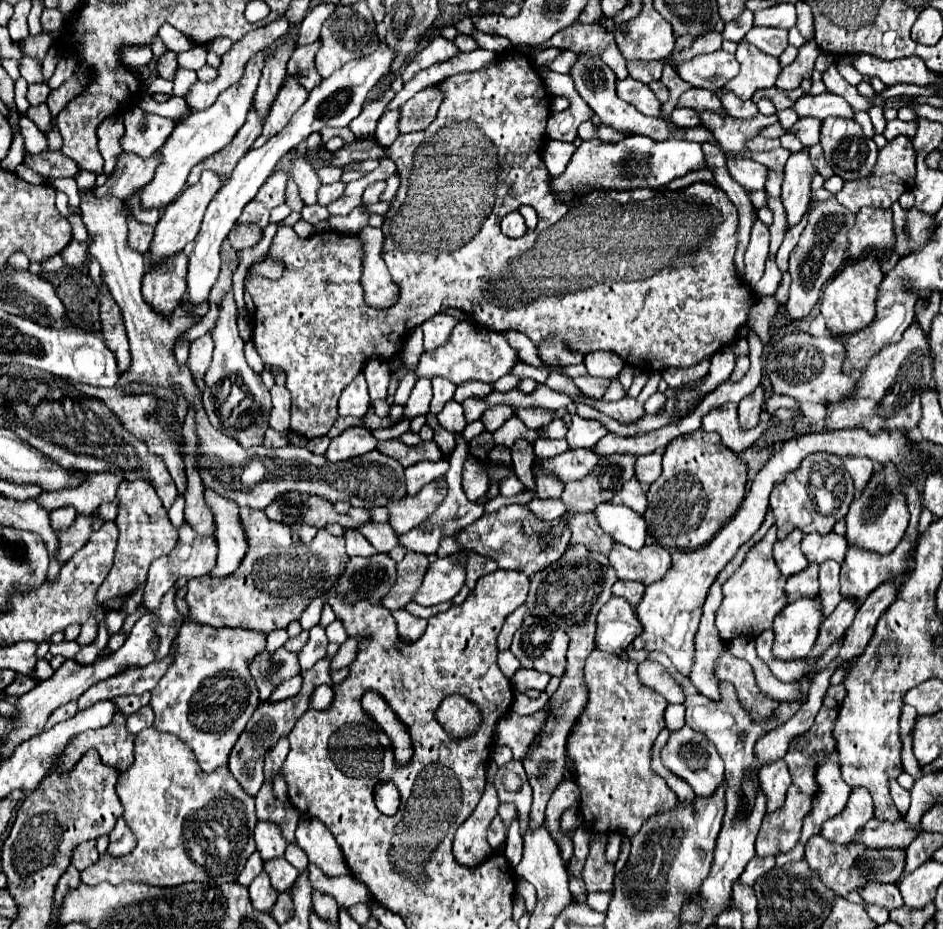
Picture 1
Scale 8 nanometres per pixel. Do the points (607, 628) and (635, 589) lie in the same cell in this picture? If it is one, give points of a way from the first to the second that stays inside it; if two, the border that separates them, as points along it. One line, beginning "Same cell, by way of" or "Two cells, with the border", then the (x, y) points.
Two cells, with the border (613, 596), (625, 598), (630, 603), (630, 606), (633, 606), (633, 609), (635, 609)

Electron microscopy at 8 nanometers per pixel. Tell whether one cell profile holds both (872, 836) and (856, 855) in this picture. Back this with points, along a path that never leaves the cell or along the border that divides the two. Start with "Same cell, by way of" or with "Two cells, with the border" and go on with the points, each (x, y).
Two cells, with the border (847, 844), (850, 845), (855, 843), (861, 843), (861, 845), (873, 849), (905, 849)

